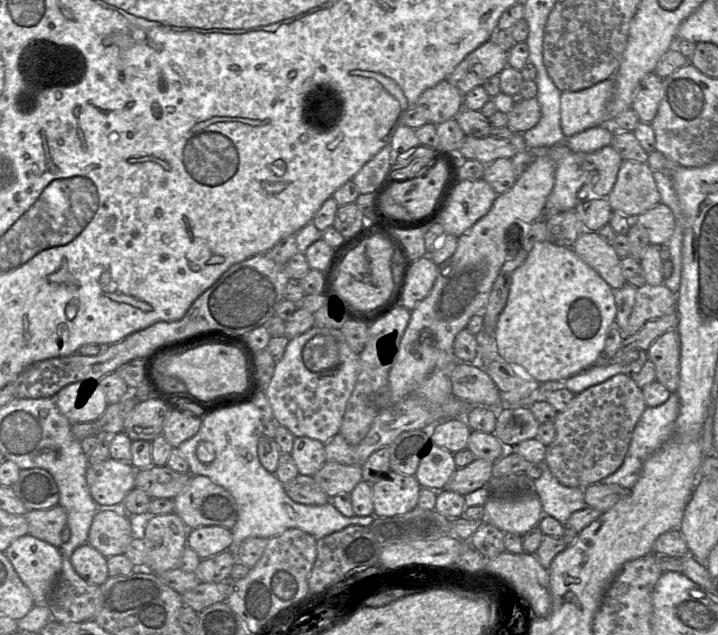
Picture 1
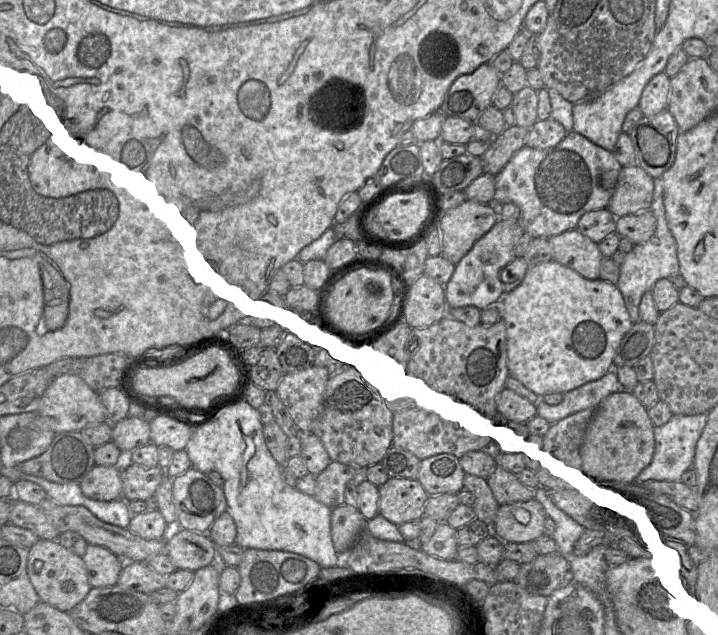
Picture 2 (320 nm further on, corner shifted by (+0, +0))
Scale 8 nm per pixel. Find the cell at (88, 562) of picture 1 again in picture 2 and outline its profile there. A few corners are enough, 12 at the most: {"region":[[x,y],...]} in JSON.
{"region":[[88,544],[82,556],[93,588],[117,585],[125,561]]}

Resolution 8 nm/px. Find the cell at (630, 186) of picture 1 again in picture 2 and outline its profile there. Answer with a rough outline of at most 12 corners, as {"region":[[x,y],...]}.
{"region":[[622,167],[608,209],[617,218],[650,209],[654,180]]}

